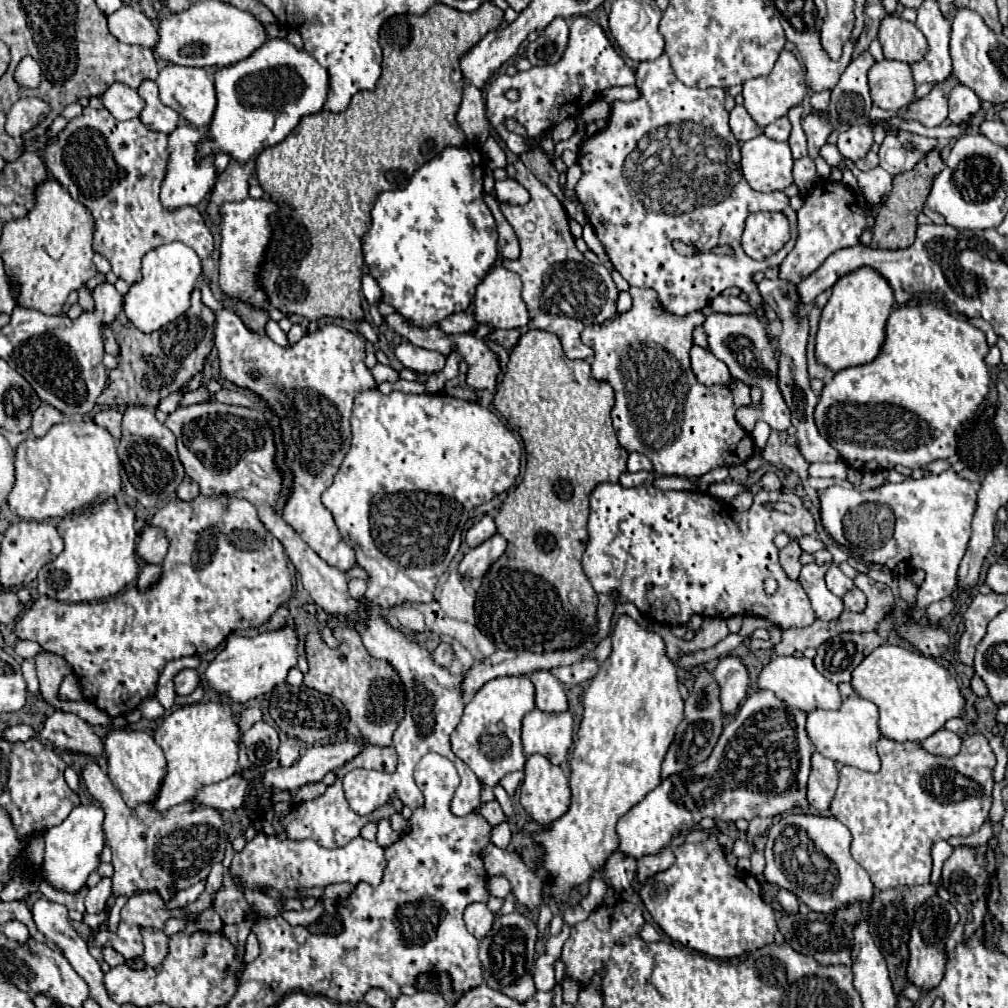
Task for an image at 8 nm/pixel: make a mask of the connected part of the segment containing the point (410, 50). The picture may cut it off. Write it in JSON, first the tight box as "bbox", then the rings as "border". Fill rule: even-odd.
{"bbox":[255,1,503,321],"border":[[[485,1],[483,5],[479,5],[477,11],[473,13],[463,13],[457,9],[451,9],[449,5],[443,3],[435,3],[425,15],[393,15],[389,17],[379,33],[379,43],[383,47],[383,71],[381,77],[375,85],[373,91],[359,91],[353,95],[349,107],[341,113],[331,113],[331,111],[319,111],[313,115],[305,115],[301,119],[301,123],[289,133],[289,137],[285,137],[281,143],[267,147],[265,151],[259,153],[259,157],[255,159],[257,163],[257,179],[261,189],[269,195],[271,201],[277,203],[279,211],[273,215],[275,223],[273,223],[273,233],[271,233],[271,241],[267,245],[263,263],[259,267],[259,285],[261,289],[267,293],[269,305],[279,309],[285,315],[301,315],[307,319],[321,319],[321,317],[343,317],[349,321],[361,321],[365,317],[365,311],[361,307],[361,275],[363,275],[363,249],[361,249],[361,239],[363,235],[369,231],[371,227],[371,209],[373,203],[377,199],[379,193],[389,191],[389,189],[401,189],[405,187],[405,183],[411,179],[411,175],[415,173],[415,169],[419,169],[423,163],[431,161],[431,157],[439,155],[447,145],[463,145],[465,143],[465,133],[461,131],[461,127],[455,121],[455,113],[459,111],[461,105],[461,91],[463,91],[463,75],[459,69],[459,59],[463,53],[467,53],[473,45],[479,43],[481,37],[485,37],[489,31],[499,29],[503,21],[503,11],[499,7],[495,7],[493,3]]]}

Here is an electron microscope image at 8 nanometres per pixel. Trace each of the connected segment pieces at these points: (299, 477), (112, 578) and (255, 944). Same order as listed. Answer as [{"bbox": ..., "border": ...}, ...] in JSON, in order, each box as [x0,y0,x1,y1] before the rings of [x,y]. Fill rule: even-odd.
[{"bbox":[199,277,377,571],"border":[[[203,277],[199,283],[199,289],[203,293],[203,303],[215,309],[217,323],[215,323],[215,349],[219,353],[219,365],[221,365],[221,375],[235,383],[237,387],[249,389],[257,393],[267,407],[279,417],[279,427],[283,435],[283,447],[285,447],[285,463],[293,473],[293,489],[291,495],[281,511],[281,517],[287,525],[291,525],[299,537],[329,565],[347,571],[349,567],[355,565],[355,551],[339,537],[339,529],[335,529],[335,521],[331,513],[321,503],[321,493],[331,485],[335,473],[339,471],[339,465],[343,463],[343,457],[349,451],[351,443],[351,409],[353,409],[353,399],[357,393],[375,389],[377,383],[373,381],[371,371],[365,365],[365,343],[363,337],[357,331],[349,331],[339,325],[323,325],[317,327],[313,333],[305,333],[297,343],[281,347],[273,343],[267,335],[255,333],[249,327],[243,325],[241,317],[237,317],[233,311],[223,309],[217,301],[213,301],[211,289],[209,289],[209,277]]]},{"bbox":[39,501,137,603],"border":[[[113,501],[91,507],[85,513],[63,517],[57,527],[65,541],[65,549],[39,571],[39,591],[67,603],[91,603],[117,595],[123,587],[137,579],[137,531],[133,529],[133,523],[135,513]]]},{"bbox":[243,933,259,965],"border":[[[251,933],[247,939],[247,951],[243,955],[243,965],[245,965],[245,961],[253,961],[257,955],[259,955],[259,941],[257,941],[255,933]]]}]

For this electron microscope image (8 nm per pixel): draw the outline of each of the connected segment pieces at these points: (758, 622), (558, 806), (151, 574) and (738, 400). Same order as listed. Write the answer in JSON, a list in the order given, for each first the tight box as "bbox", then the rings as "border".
[{"bbox":[741,617,773,637],"border":[[[745,617],[743,619],[743,627],[741,627],[741,635],[745,635],[745,637],[749,637],[755,629],[759,629],[759,627],[769,627],[769,625],[773,625],[773,623],[769,623],[767,619],[761,619],[761,617]]]},{"bbox":[521,753,571,825],"border":[[[535,753],[527,757],[523,773],[525,777],[521,783],[521,805],[525,807],[527,815],[531,815],[539,825],[549,825],[551,821],[559,819],[569,809],[569,801],[571,801],[569,779],[565,777],[563,769],[559,765],[553,765],[547,757]]]},{"bbox":[137,565,161,589],"border":[[[145,565],[139,573],[139,579],[137,579],[137,587],[145,589],[147,585],[151,585],[151,581],[157,581],[159,579],[159,573],[161,573],[161,567],[159,565]]]},{"bbox":[733,381,751,407],"border":[[[733,381],[733,399],[735,399],[735,405],[737,407],[743,407],[743,405],[751,405],[751,395],[749,395],[749,387],[743,385],[741,381]]]}]

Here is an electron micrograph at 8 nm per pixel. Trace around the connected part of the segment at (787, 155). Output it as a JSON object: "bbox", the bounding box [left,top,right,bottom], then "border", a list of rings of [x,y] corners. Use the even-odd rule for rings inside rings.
{"bbox":[741,133,793,191],"border":[[[761,133],[741,145],[743,177],[755,191],[783,191],[793,183],[791,167],[793,157],[787,143],[771,141]]]}

